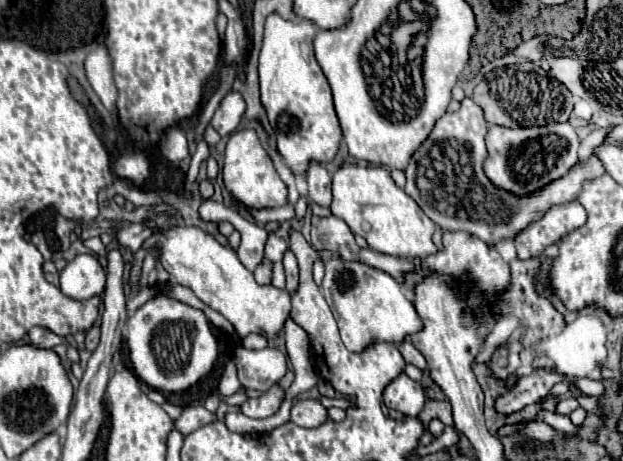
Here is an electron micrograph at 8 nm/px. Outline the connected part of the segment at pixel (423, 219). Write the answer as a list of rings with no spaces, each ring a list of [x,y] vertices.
[[[365,162],[355,164],[341,164],[333,172],[333,202],[331,202],[333,216],[347,222],[347,226],[363,236],[369,248],[399,256],[399,258],[425,258],[427,254],[435,254],[437,248],[433,246],[433,232],[435,224],[425,216],[425,212],[399,188],[391,176],[391,172],[383,166],[373,166]]]

